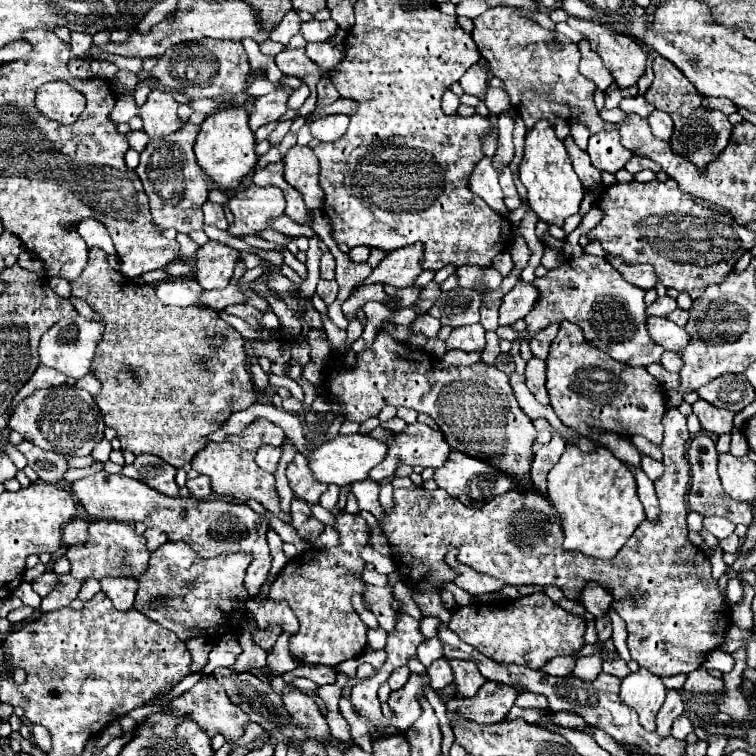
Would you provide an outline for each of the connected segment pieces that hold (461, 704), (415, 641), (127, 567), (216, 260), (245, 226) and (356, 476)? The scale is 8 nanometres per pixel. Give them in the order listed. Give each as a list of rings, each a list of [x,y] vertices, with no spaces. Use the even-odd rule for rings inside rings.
[[[489,680],[475,698],[449,700],[447,716],[449,720],[465,718],[479,724],[497,724],[505,720],[515,698],[523,692],[527,692],[527,688],[507,688],[507,684],[495,684],[495,680]]]
[[[401,614],[395,632],[387,636],[387,646],[385,646],[387,660],[381,666],[381,670],[375,672],[373,680],[377,680],[377,684],[383,684],[395,668],[405,666],[407,660],[415,656],[415,650],[423,640],[425,638],[419,632],[419,624],[411,624],[411,616]]]
[[[91,520],[87,528],[87,544],[69,546],[65,556],[71,562],[71,574],[75,578],[105,578],[105,576],[139,576],[149,564],[149,552],[145,538],[135,534],[131,524],[123,522],[99,522]]]
[[[207,242],[197,252],[197,268],[193,278],[205,290],[225,288],[231,280],[237,258],[239,258],[237,250],[219,242]]]
[[[251,184],[243,190],[237,190],[229,202],[229,210],[235,216],[235,224],[229,226],[229,234],[259,234],[267,228],[271,216],[281,216],[285,210],[283,192],[277,186],[257,186]]]
[[[349,434],[349,436],[337,436],[331,442],[323,442],[317,450],[313,450],[313,458],[309,462],[313,476],[319,482],[325,484],[337,484],[337,486],[347,486],[351,482],[365,480],[369,476],[369,470],[375,468],[383,458],[387,456],[387,444],[381,440],[375,440],[365,434]]]

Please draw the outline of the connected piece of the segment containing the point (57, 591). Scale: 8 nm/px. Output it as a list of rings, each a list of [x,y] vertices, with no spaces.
[[[71,574],[59,576],[57,586],[53,588],[53,592],[43,598],[41,612],[49,612],[49,610],[55,610],[55,608],[69,606],[69,602],[73,598],[77,598],[77,594],[79,594],[79,590],[81,590],[83,584],[85,584],[85,580],[75,580]]]

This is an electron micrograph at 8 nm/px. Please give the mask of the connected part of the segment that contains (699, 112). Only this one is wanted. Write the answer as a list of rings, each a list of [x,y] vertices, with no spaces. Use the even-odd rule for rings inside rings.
[[[655,56],[653,72],[655,72],[655,80],[649,86],[649,90],[645,92],[645,98],[657,110],[665,110],[671,116],[671,120],[673,120],[673,136],[669,140],[671,150],[679,152],[679,156],[687,158],[689,162],[695,162],[699,172],[703,172],[703,168],[707,168],[707,164],[711,160],[715,160],[715,156],[719,156],[723,152],[723,148],[727,148],[733,126],[721,110],[705,108],[701,104],[705,96],[701,92],[697,92],[695,86],[667,58]]]

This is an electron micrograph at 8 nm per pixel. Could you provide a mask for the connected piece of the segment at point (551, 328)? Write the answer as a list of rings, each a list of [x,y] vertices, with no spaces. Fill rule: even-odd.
[[[549,324],[543,332],[537,332],[537,334],[529,340],[529,346],[531,346],[533,356],[537,356],[537,358],[541,358],[541,360],[547,358],[549,344],[551,344],[551,340],[557,336],[557,328],[559,328],[559,324]]]

